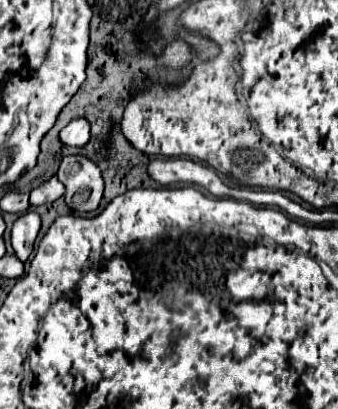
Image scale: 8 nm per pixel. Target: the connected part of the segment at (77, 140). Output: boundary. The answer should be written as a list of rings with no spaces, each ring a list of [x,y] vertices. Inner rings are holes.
[[[78,118],[74,122],[70,122],[62,132],[60,132],[60,140],[68,146],[78,146],[82,148],[88,140],[90,140],[90,122],[86,118]]]

